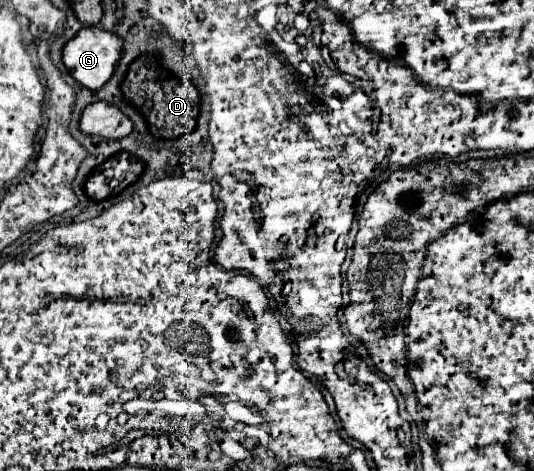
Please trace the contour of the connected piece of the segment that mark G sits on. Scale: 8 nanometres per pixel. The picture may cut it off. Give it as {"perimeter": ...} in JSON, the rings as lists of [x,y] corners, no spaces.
{"perimeter":[[[84,26],[74,38],[70,38],[62,48],[62,62],[68,72],[76,78],[76,82],[86,90],[100,90],[112,76],[116,62],[120,60],[120,38],[116,34],[108,34],[100,30],[100,26]]]}

